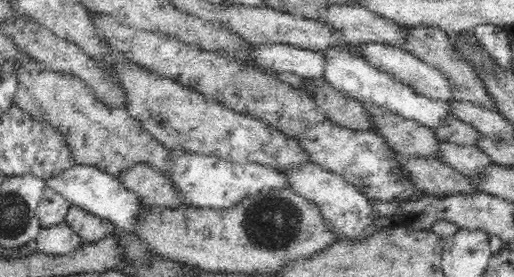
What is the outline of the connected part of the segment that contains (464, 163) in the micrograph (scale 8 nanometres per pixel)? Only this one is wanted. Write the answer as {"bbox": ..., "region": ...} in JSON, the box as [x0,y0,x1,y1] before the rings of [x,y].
{"bbox":[439,141,494,180],"region":[[[439,141],[439,146],[440,160],[470,179],[477,177],[478,180],[479,173],[494,165],[489,155],[477,146],[457,145],[448,141]]]}

